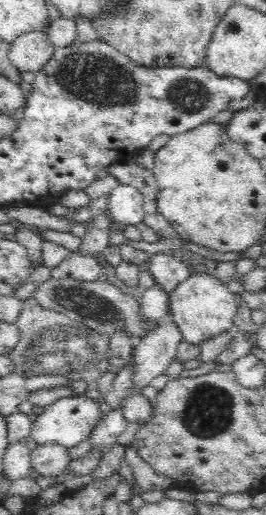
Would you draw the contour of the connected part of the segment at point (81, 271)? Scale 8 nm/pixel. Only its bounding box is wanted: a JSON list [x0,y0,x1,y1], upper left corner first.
[51,252,102,282]

